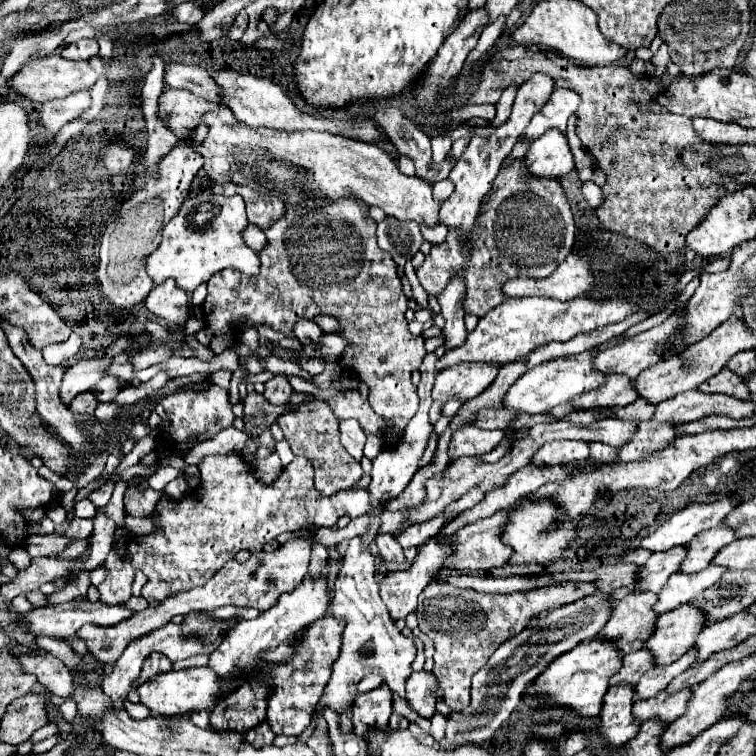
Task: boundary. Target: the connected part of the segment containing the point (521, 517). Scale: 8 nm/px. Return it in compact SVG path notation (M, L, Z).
M522 501L522 505L518 505L518 511L512 513L512 517L504 529L504 535L502 535L502 539L514 549L510 563L514 563L514 565L518 565L518 563L548 563L548 561L562 557L564 549L576 539L574 527L584 515L560 525L554 533L546 533L546 529L554 523L556 517L558 517L558 509L556 509L554 501Z

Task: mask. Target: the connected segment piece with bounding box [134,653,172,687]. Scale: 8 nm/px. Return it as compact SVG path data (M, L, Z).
M152 653L146 661L144 661L144 667L142 667L142 673L140 677L134 681L134 687L138 687L140 683L148 681L150 677L158 675L158 673L164 673L164 671L170 671L172 669L172 661L168 657L162 657L162 653Z

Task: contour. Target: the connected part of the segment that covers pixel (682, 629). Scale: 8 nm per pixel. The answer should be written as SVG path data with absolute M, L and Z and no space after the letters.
M686 603L670 613L658 615L656 631L646 643L658 665L666 665L682 657L696 641L706 625L706 615L694 603Z

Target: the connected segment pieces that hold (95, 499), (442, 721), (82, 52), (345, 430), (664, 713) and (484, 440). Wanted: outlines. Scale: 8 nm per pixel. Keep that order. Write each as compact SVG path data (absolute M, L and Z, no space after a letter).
M107 481L102 487L93 491L88 497L96 507L104 507L112 497L115 483Z
M436 713L432 717L432 737L436 741L440 741L444 737L444 731L446 731L446 723L448 723L448 717L442 715L442 713Z
M80 39L78 43L68 43L60 49L60 55L68 57L68 59L88 59L94 53L98 53L98 41L96 39Z
M354 419L340 421L340 441L342 441L344 449L346 449L356 461L362 459L362 449L364 449L366 435L364 435L362 427L358 425L358 421L354 421Z
M692 687L680 689L678 693L668 695L666 691L656 693L654 697L648 697L646 701L634 701L634 715L640 721L658 717L662 721L674 721L686 711L686 701L690 701Z
M476 425L462 427L454 433L454 443L450 441L450 457L458 459L462 455L482 455L492 451L506 437L504 429L480 429Z

